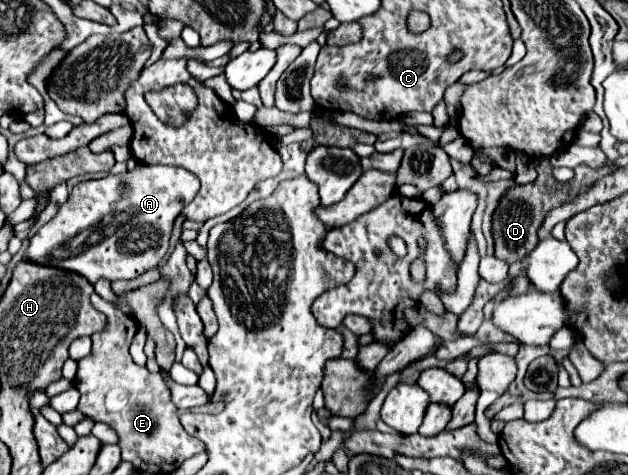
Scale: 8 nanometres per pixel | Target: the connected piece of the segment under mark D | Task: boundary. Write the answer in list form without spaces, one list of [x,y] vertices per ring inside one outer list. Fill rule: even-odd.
[[[536,161],[536,169],[538,169],[538,179],[528,183],[528,185],[514,185],[510,187],[502,197],[500,203],[494,211],[492,217],[492,237],[494,237],[494,257],[510,263],[522,261],[526,255],[530,255],[538,243],[538,229],[546,217],[546,213],[566,201],[570,201],[570,197],[574,197],[576,193],[580,193],[582,189],[586,189],[592,181],[590,181],[590,169],[580,165],[576,169],[576,177],[572,181],[560,183],[552,177],[550,171],[550,163],[548,161]]]

